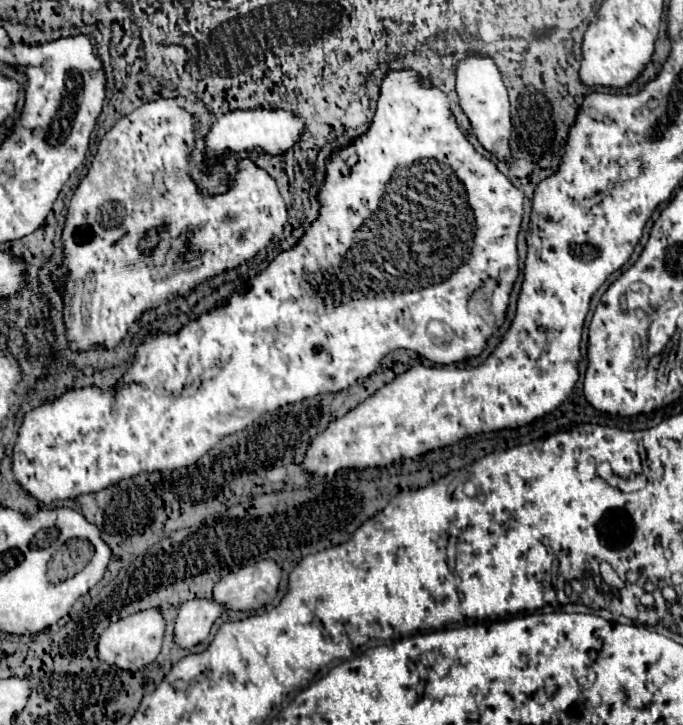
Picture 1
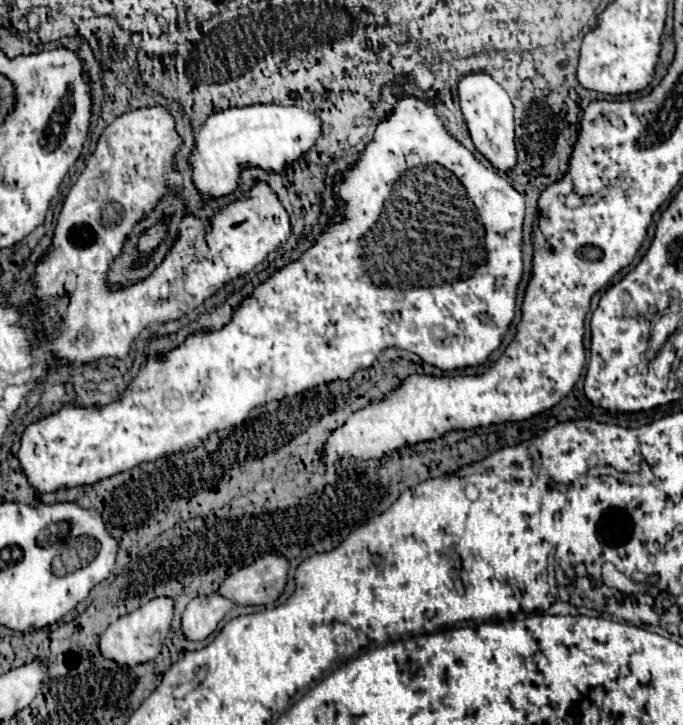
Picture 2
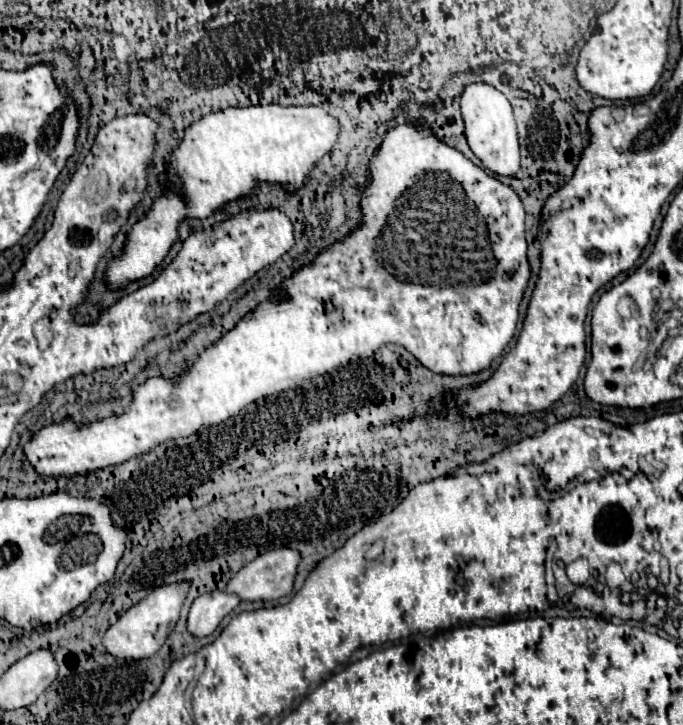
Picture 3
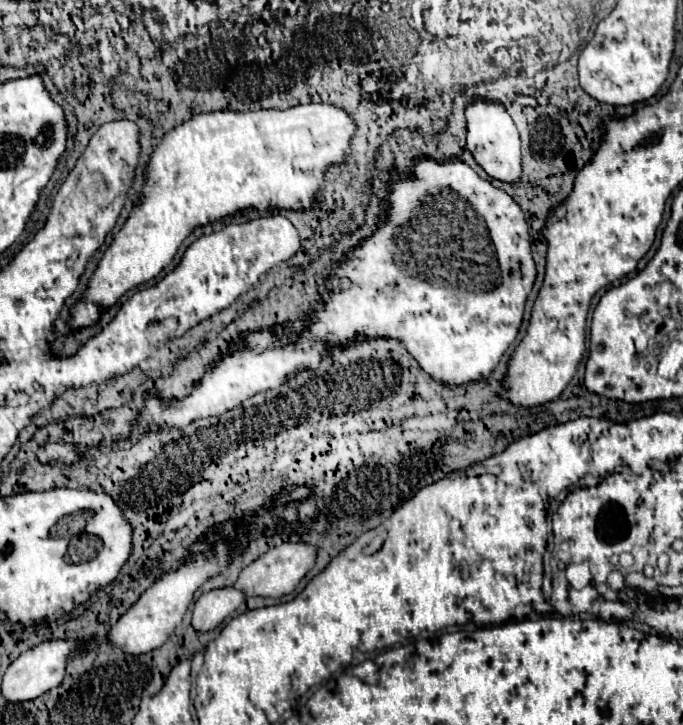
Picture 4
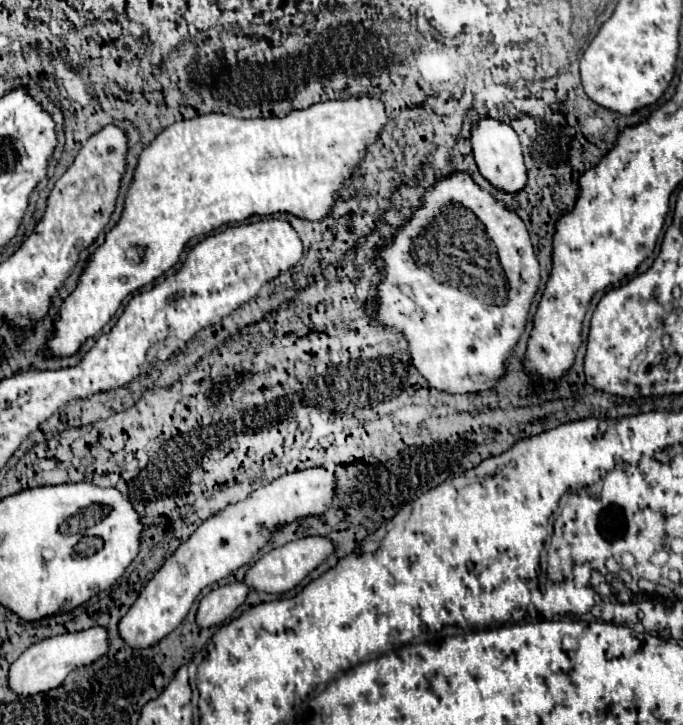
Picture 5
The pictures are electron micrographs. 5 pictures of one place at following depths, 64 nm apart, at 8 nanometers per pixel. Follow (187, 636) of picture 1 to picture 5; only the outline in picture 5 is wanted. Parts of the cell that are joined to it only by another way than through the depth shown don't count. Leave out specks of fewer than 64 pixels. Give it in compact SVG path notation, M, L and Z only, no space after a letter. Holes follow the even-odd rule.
M234 582L210 590L198 604L196 624L200 628L222 624L246 600L248 590L250 588L244 582Z

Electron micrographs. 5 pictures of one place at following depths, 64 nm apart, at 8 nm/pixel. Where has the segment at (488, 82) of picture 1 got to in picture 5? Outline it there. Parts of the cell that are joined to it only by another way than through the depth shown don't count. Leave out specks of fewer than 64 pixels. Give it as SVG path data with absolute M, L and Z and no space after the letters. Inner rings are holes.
M480 118L476 122L476 126L472 128L472 136L470 136L470 144L472 144L472 152L474 152L474 160L480 168L480 174L494 186L506 192L518 192L524 188L526 184L526 168L524 168L524 160L522 160L522 152L520 152L520 140L518 134L514 132L514 128L508 122L502 122L498 118Z

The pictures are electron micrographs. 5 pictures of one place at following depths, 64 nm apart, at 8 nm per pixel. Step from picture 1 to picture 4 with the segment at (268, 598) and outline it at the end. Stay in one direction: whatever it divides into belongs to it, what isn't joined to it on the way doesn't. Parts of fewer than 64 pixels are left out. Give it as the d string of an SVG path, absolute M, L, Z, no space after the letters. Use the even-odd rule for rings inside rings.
M282 544L278 548L268 550L264 556L254 560L250 566L246 566L238 580L234 582L234 588L240 588L246 596L264 596L264 598L280 598L290 592L294 592L296 584L302 580L302 576L312 568L316 560L316 548L308 544Z

